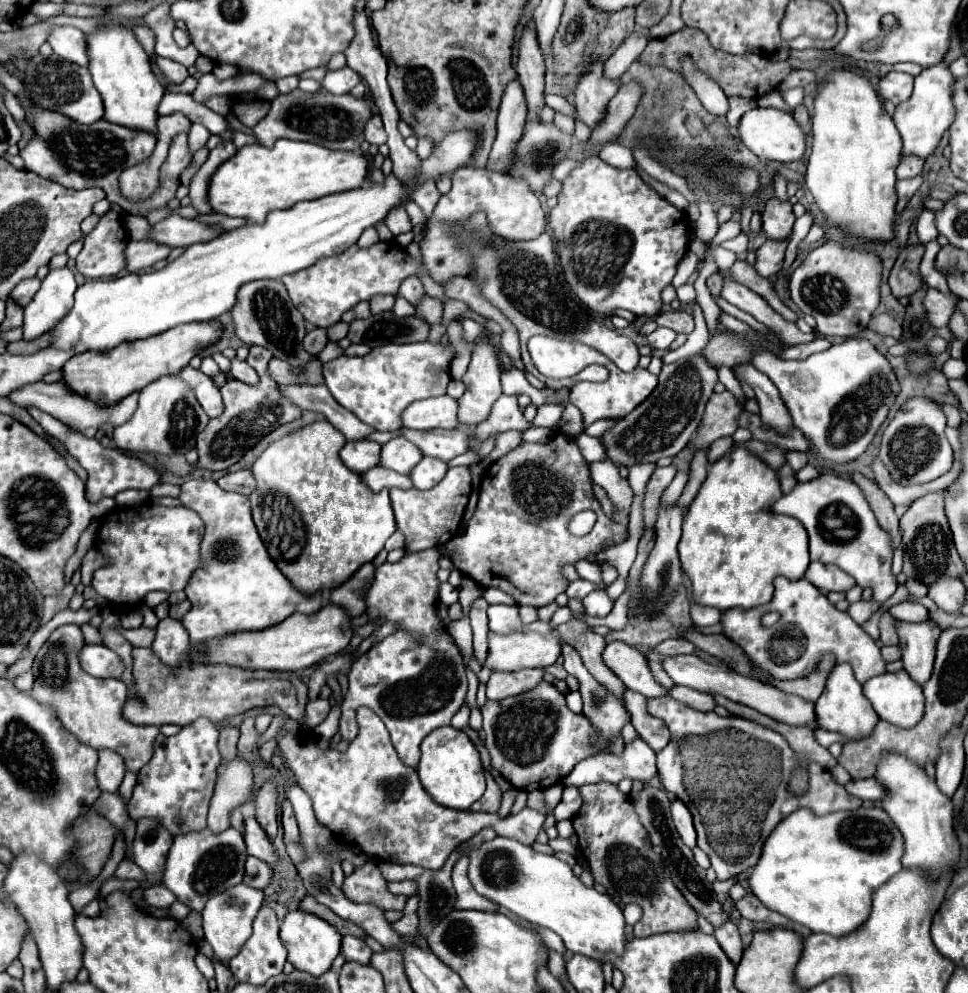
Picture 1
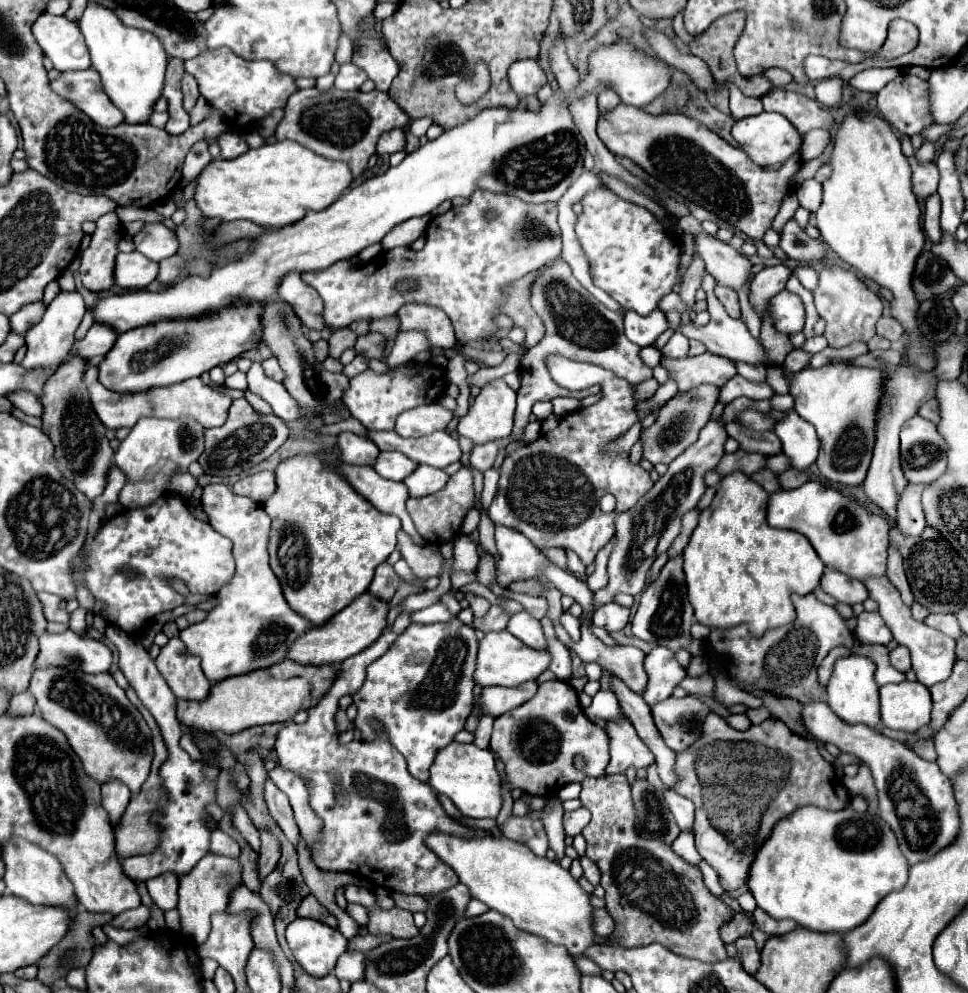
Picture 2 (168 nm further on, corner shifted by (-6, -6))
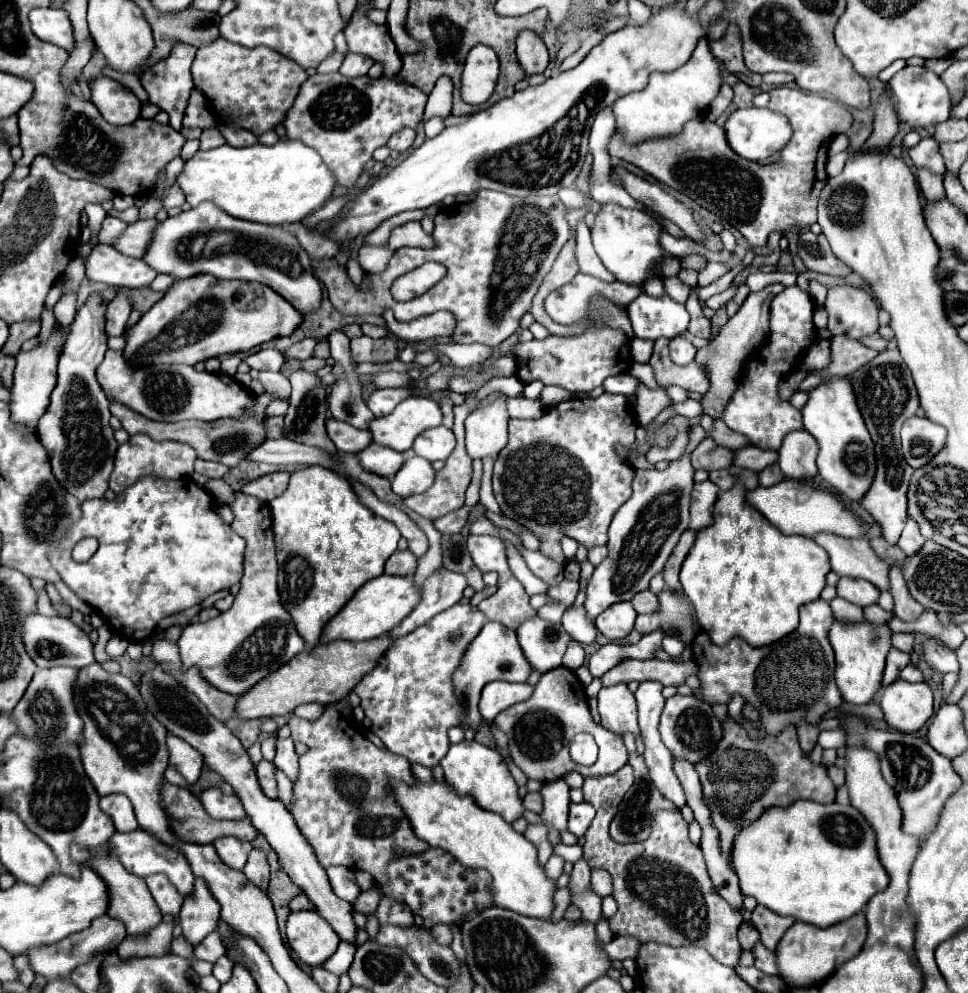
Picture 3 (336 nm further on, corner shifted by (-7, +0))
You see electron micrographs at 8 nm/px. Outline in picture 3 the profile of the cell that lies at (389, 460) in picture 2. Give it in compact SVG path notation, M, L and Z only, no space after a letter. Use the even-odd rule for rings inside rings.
M373 442L365 450L359 452L359 462L369 472L375 472L385 478L393 478L393 474L397 474L397 470L401 470L401 466L405 462L405 454Z

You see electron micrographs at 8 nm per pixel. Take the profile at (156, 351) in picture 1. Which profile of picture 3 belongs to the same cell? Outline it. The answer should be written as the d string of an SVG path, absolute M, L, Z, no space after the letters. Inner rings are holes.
M199 274L195 278L175 280L167 294L149 312L145 312L135 326L127 328L123 356L133 368L145 368L151 364L195 366L197 362L207 362L209 358L245 352L273 338L289 336L301 324L301 320L303 316L297 314L297 310L285 298L281 298L277 292L259 282L219 280L209 274Z

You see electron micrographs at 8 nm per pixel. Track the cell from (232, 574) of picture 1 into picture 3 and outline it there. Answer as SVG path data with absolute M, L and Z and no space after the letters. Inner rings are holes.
M235 492L229 508L235 514L231 528L247 542L241 590L237 592L233 606L221 612L217 618L185 626L177 646L185 668L197 666L211 686L237 696L289 662L295 654L305 650L307 644L297 634L289 612L279 602L275 538L271 530L269 504L243 492Z

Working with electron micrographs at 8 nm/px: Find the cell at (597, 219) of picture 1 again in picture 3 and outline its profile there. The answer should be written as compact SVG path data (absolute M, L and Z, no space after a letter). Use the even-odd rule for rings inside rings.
M613 202L601 204L601 210L595 214L595 222L591 226L593 246L603 266L615 276L615 280L641 288L649 278L661 276L659 272L661 262L665 258L671 258L671 254L665 252L663 246L659 244L659 236L661 236L661 226L653 216L641 210L623 208Z

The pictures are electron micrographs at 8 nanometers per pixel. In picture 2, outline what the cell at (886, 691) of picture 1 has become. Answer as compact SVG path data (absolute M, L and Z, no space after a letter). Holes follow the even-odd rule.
M920 682L886 684L880 688L880 716L890 730L916 732L930 722L930 690Z

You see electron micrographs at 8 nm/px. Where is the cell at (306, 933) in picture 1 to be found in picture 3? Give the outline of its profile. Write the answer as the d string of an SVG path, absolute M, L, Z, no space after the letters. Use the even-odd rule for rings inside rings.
M301 910L287 918L287 942L301 962L321 966L335 954L339 938L315 910Z

